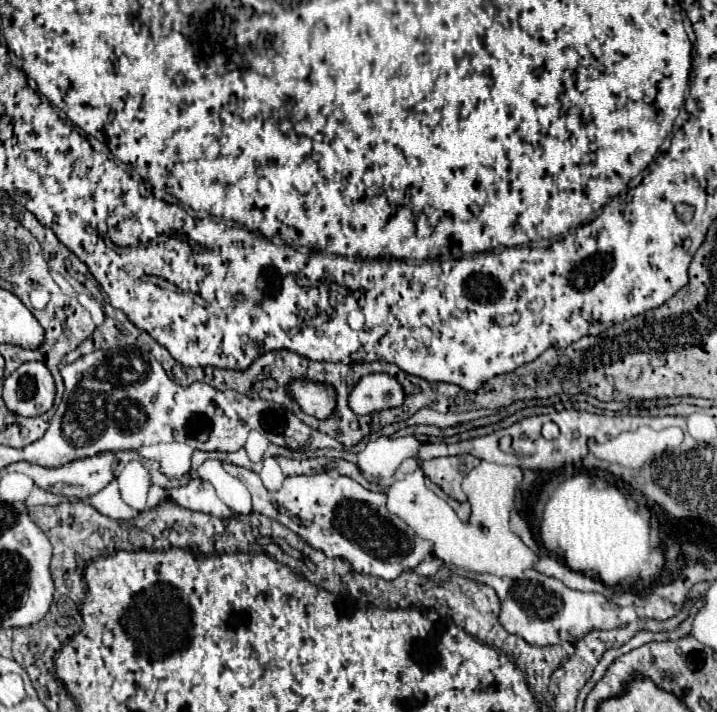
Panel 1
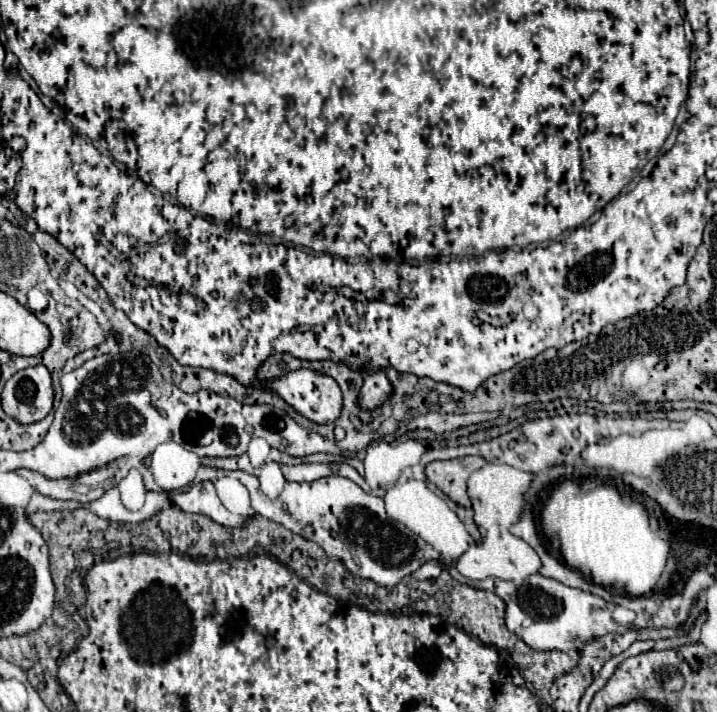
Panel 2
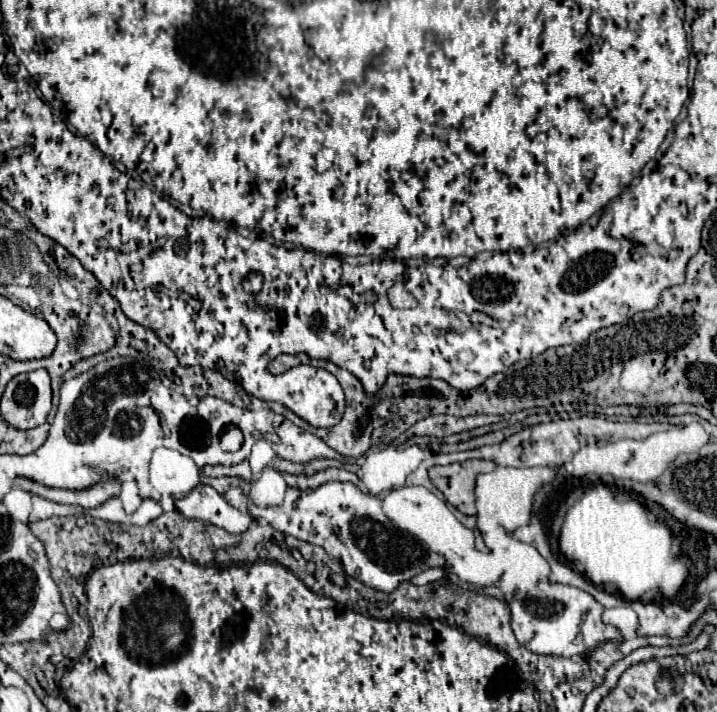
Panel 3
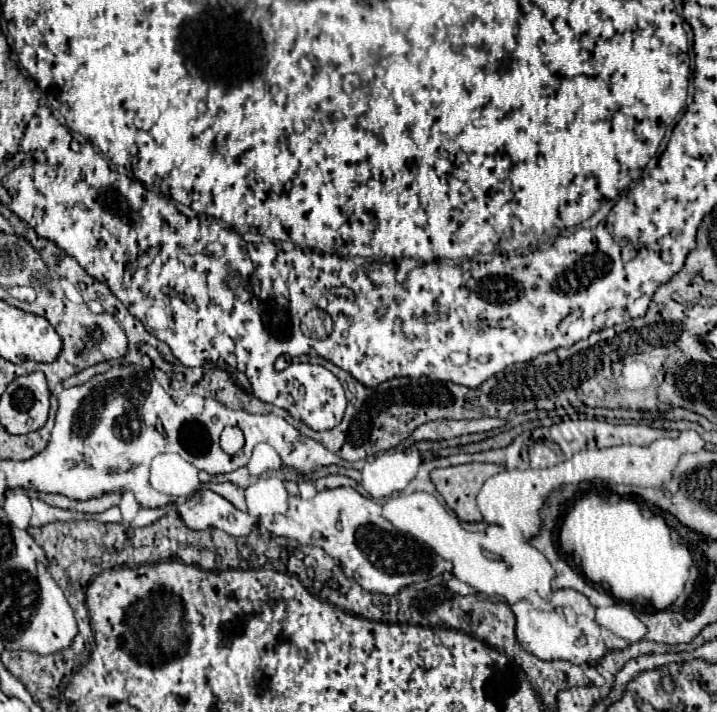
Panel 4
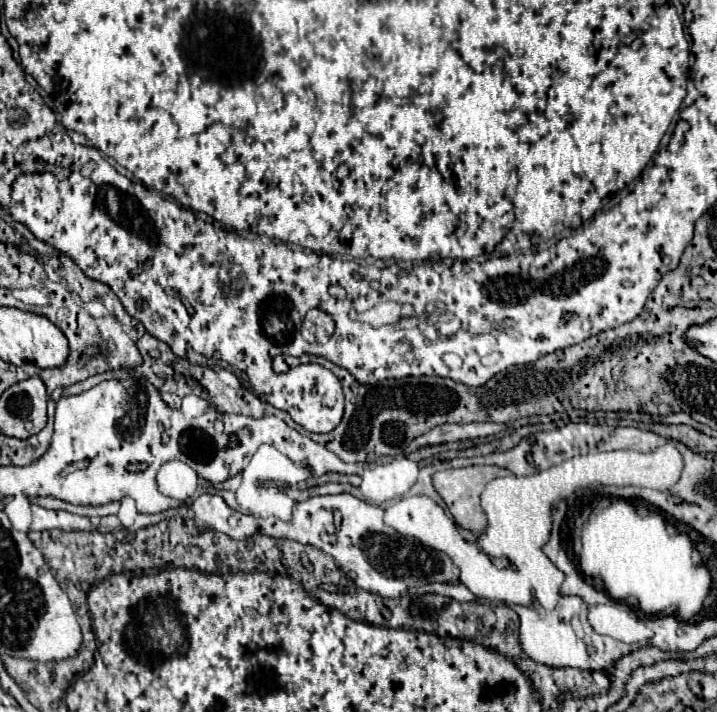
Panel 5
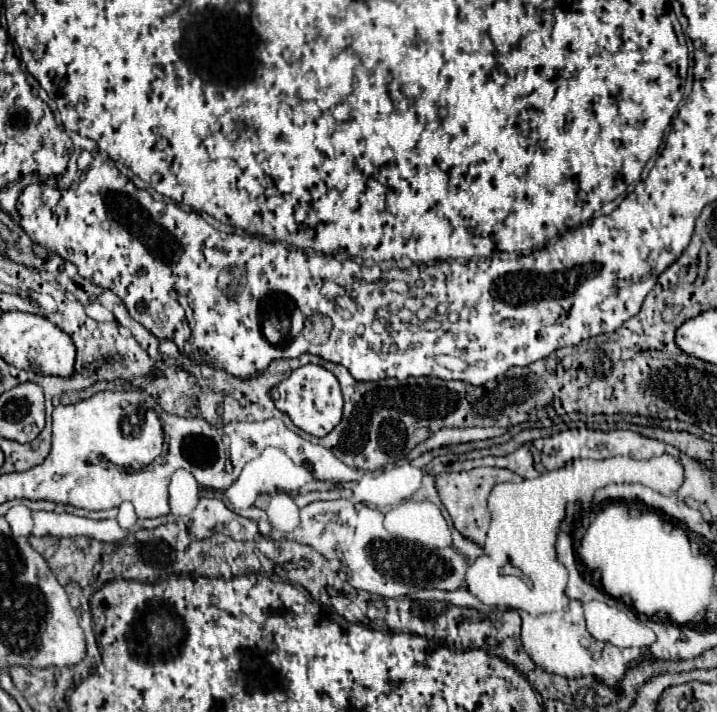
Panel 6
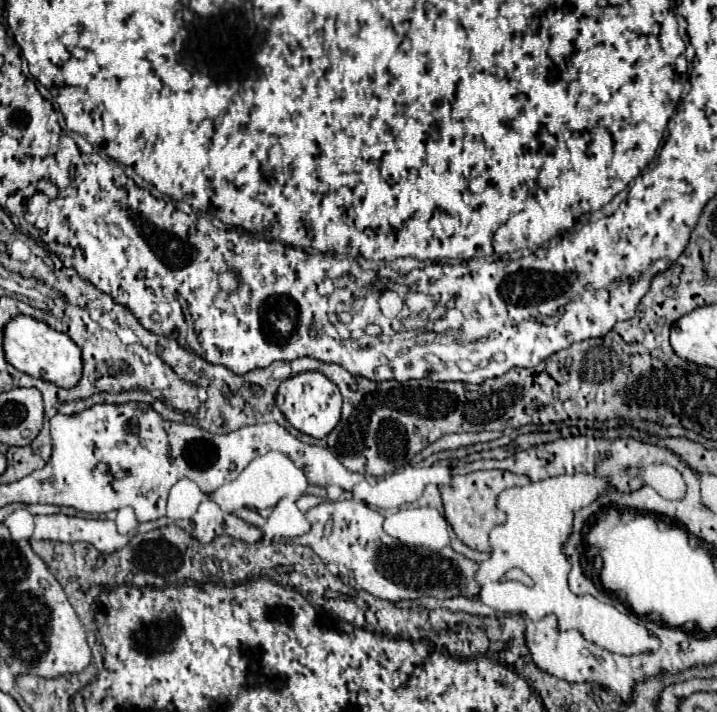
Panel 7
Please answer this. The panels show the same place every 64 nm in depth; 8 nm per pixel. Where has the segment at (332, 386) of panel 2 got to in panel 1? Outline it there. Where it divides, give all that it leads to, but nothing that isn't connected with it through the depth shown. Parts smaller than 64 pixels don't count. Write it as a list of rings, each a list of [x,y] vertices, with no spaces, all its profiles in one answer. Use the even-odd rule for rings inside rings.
[[[296,380],[292,382],[290,394],[294,400],[300,404],[300,408],[316,418],[326,418],[334,412],[336,398],[334,390],[328,388],[326,384],[312,384],[306,380]]]

